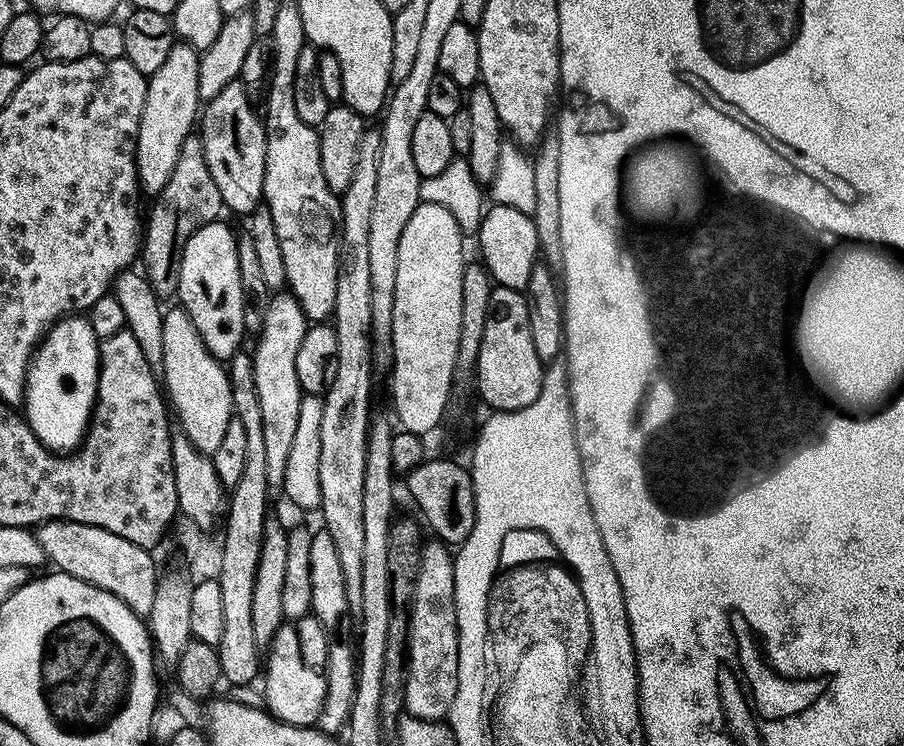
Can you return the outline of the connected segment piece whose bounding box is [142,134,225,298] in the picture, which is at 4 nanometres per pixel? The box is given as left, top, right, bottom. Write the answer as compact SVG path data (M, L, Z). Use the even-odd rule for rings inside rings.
M193 134L182 142L182 154L174 165L174 174L166 182L163 190L151 201L152 209L148 212L148 229L142 232L142 252L144 248L143 275L148 277L148 284L156 291L157 297L173 295L180 276L180 256L186 242L202 226L215 224L221 219L220 212L225 211L222 194L218 194L218 185L210 178L206 166L206 154L199 135Z

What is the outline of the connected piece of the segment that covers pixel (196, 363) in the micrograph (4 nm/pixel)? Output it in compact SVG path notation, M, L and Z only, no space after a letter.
M173 306L172 309L163 313L159 321L160 327L160 352L164 355L164 376L162 372L162 388L166 393L167 403L171 411L180 419L179 426L182 432L192 441L193 446L199 448L205 454L216 452L222 442L222 434L226 432L226 426L234 418L232 398L234 389L228 381L228 376L224 373L225 365L219 360L215 360L208 352L208 348L200 340L198 330L190 322L190 318L184 313L184 309Z

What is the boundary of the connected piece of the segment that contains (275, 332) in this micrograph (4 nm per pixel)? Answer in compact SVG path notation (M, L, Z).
M276 294L267 301L264 312L264 325L260 328L260 341L252 356L252 384L262 414L262 446L266 450L266 478L269 489L283 489L286 475L290 472L287 464L290 445L293 443L294 430L302 419L300 412L300 380L302 374L296 365L300 346L306 339L304 324L306 317L295 296Z

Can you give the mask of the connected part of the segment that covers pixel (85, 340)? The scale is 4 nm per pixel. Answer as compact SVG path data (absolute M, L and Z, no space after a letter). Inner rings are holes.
M83 315L57 319L39 341L27 369L26 419L41 444L49 450L72 450L85 439L99 379L100 350L92 325Z

